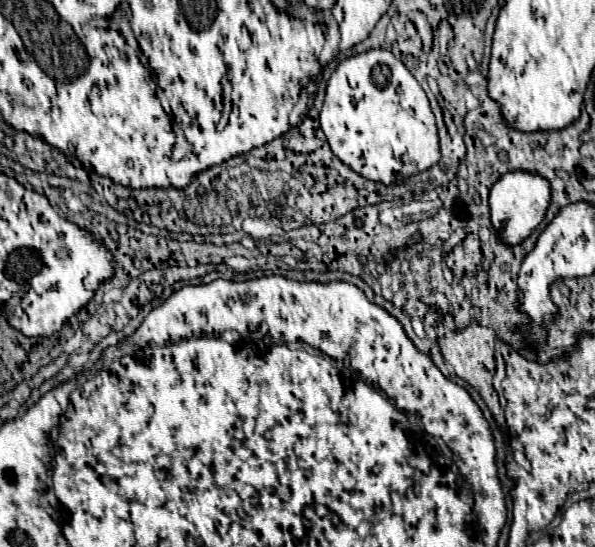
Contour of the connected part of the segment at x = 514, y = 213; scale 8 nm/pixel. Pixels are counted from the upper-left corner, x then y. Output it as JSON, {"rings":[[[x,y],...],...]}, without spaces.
{"rings":[[[509,171],[503,173],[495,185],[491,187],[489,205],[491,205],[491,221],[497,231],[501,231],[501,241],[507,245],[517,245],[531,235],[531,231],[543,221],[545,211],[551,203],[551,183],[531,171]]]}

